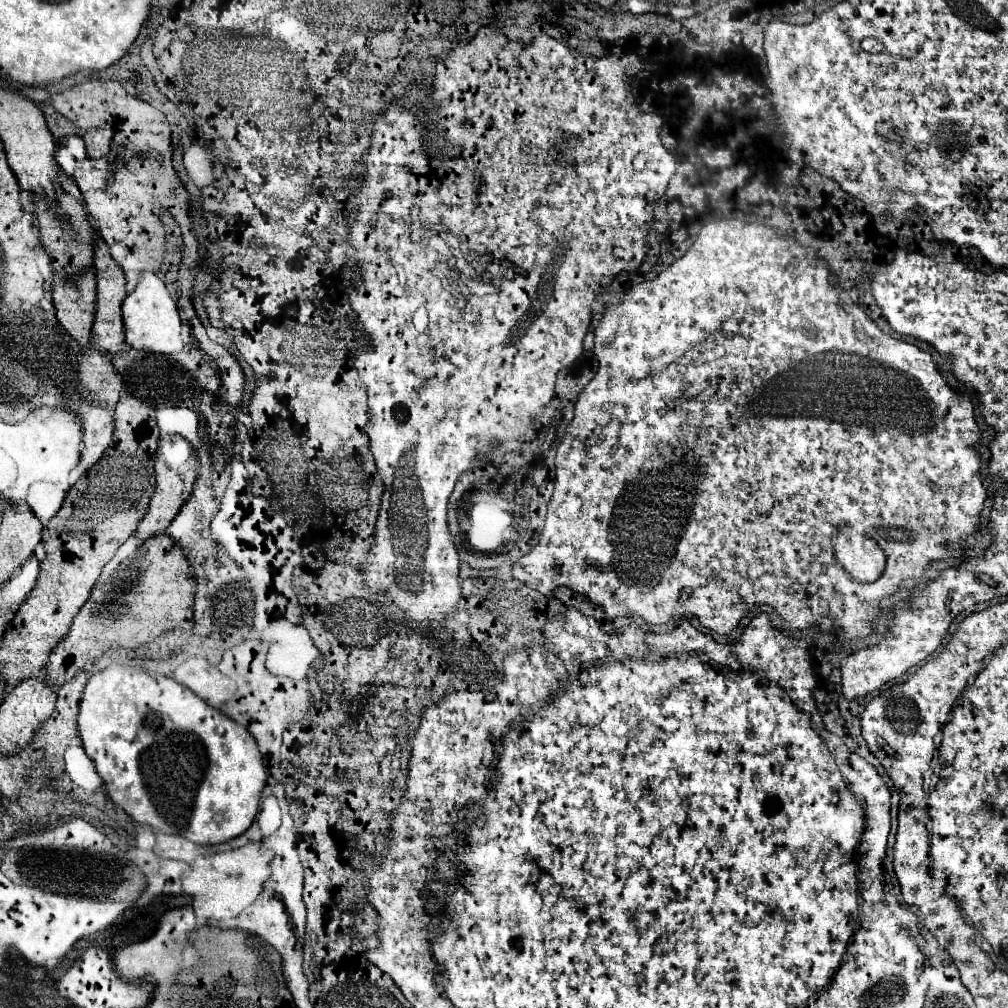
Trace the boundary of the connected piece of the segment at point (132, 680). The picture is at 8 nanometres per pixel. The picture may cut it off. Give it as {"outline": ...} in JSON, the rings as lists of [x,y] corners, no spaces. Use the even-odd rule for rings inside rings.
{"outline":[[[110,665],[104,671],[98,671],[90,677],[84,695],[82,695],[82,703],[80,703],[80,713],[78,713],[78,731],[82,737],[82,745],[88,753],[88,757],[94,761],[98,775],[102,777],[104,785],[106,785],[106,793],[108,797],[120,805],[134,821],[138,823],[146,823],[162,833],[180,833],[182,837],[200,843],[200,845],[216,845],[216,843],[226,843],[238,835],[242,835],[254,821],[256,813],[258,813],[258,799],[262,793],[262,787],[266,783],[266,769],[262,763],[262,753],[258,751],[258,745],[254,741],[254,737],[248,733],[248,729],[244,729],[242,725],[238,725],[236,721],[232,721],[230,717],[222,715],[218,709],[210,707],[206,701],[202,701],[198,695],[194,695],[190,689],[186,689],[184,685],[176,683],[170,677],[158,675],[158,673],[150,673],[144,671],[142,667],[126,667],[126,665]]]}

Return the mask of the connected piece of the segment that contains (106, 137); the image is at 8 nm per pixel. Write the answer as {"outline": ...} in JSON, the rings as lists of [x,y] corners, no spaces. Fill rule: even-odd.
{"outline":[[[88,131],[84,133],[84,143],[86,143],[86,151],[88,151],[88,157],[104,157],[108,155],[110,151],[110,133],[106,131]]]}

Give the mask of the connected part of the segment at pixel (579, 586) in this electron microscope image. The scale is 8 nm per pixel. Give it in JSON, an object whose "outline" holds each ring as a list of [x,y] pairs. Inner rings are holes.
{"outline":[[[720,219],[720,221],[706,221],[702,231],[698,233],[694,245],[688,249],[688,253],[680,259],[676,259],[666,271],[662,271],[656,279],[652,281],[644,281],[644,283],[638,283],[634,285],[622,299],[618,305],[606,309],[604,317],[600,319],[598,327],[596,327],[596,345],[594,345],[594,353],[598,357],[598,373],[596,377],[588,383],[588,387],[580,393],[578,401],[576,401],[576,409],[574,409],[574,419],[570,421],[570,427],[568,427],[568,435],[566,439],[560,443],[558,447],[558,453],[556,453],[556,487],[554,487],[554,495],[548,503],[548,515],[546,515],[546,523],[544,523],[544,529],[542,529],[542,535],[540,535],[540,541],[538,545],[528,553],[524,555],[522,559],[518,559],[518,563],[514,565],[514,577],[520,579],[522,583],[526,583],[528,587],[544,593],[544,595],[550,595],[550,591],[558,585],[566,585],[570,587],[572,591],[576,593],[582,593],[582,595],[588,595],[590,601],[598,603],[604,607],[608,619],[616,619],[618,615],[626,615],[626,613],[638,613],[644,617],[644,621],[648,625],[660,625],[660,623],[668,623],[670,619],[674,619],[676,615],[682,617],[682,615],[696,615],[700,619],[700,623],[712,631],[716,631],[718,635],[730,635],[732,629],[740,623],[740,619],[744,617],[744,613],[752,607],[752,605],[772,605],[776,607],[776,611],[782,615],[782,619],[786,621],[786,629],[788,631],[803,631],[810,627],[816,627],[822,633],[833,633],[836,625],[840,625],[841,630],[836,630],[836,645],[832,645],[832,649],[836,651],[844,651],[844,654],[850,655],[854,651],[863,648],[864,646],[875,645],[880,641],[882,635],[886,633],[888,627],[892,624],[892,608],[896,604],[892,604],[890,608],[891,596],[895,594],[902,594],[902,598],[910,596],[910,589],[913,589],[916,585],[925,583],[923,579],[927,577],[924,575],[924,571],[927,571],[930,565],[936,561],[936,559],[946,559],[950,557],[952,553],[946,549],[946,543],[954,543],[958,541],[962,535],[972,535],[976,531],[976,523],[978,523],[978,517],[980,517],[980,511],[982,511],[982,505],[984,505],[984,499],[986,499],[986,489],[982,485],[982,479],[980,479],[980,457],[978,453],[974,451],[974,443],[978,441],[980,437],[980,431],[978,431],[978,425],[974,421],[974,409],[972,409],[972,403],[968,397],[962,397],[962,395],[956,395],[948,385],[946,381],[942,379],[942,375],[938,373],[938,369],[934,367],[934,361],[930,357],[930,353],[924,353],[920,351],[916,345],[910,345],[906,341],[898,341],[886,333],[882,333],[874,323],[872,319],[858,307],[852,303],[852,299],[848,297],[847,293],[840,287],[838,278],[826,265],[822,259],[818,259],[814,255],[814,251],[810,247],[802,247],[798,245],[792,237],[786,237],[786,235],[780,235],[776,233],[774,229],[770,229],[768,225],[764,223],[744,223],[740,219]],[[840,523],[860,523],[862,527],[866,527],[866,533],[868,537],[872,537],[874,541],[880,543],[880,547],[884,549],[884,553],[888,553],[888,565],[882,573],[882,577],[875,582],[880,582],[880,585],[874,585],[872,583],[858,583],[854,577],[850,577],[840,561],[835,558],[832,539],[834,531],[838,529]]]}

